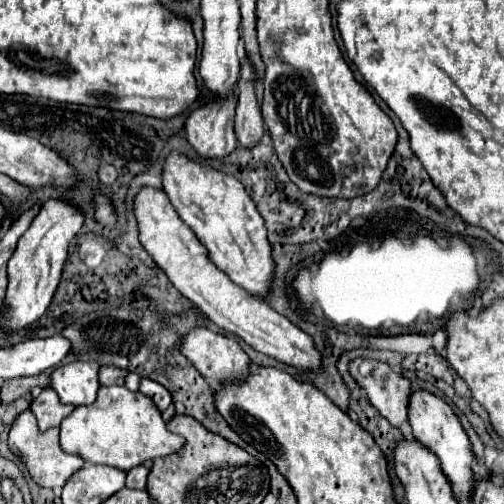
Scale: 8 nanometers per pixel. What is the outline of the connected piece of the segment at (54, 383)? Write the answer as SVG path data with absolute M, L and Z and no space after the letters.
M73 361L61 365L51 375L51 387L59 391L61 403L89 405L95 401L99 391L99 363Z

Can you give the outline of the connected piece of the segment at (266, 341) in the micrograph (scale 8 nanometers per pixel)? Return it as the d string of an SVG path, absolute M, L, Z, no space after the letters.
M143 187L133 199L133 215L139 229L139 241L153 257L155 265L163 269L175 289L193 301L215 325L241 337L255 351L271 355L287 365L303 369L317 369L321 365L321 355L307 333L297 329L289 319L281 317L259 297L253 297L245 289L237 287L221 269L209 261L207 249L181 221L163 189Z

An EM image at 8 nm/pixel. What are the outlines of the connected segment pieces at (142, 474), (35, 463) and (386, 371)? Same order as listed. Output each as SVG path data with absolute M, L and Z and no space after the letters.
M145 465L131 469L127 473L127 487L129 489L145 489L147 487L147 475L149 475L149 469Z
M27 409L23 411L13 427L11 427L11 433L9 433L9 447L15 455L19 455L23 459L23 463L27 465L33 481L41 487L63 487L67 483L67 479L79 471L83 467L83 459L79 455L73 455L73 453L65 453L59 445L59 429L49 429L49 431L39 431L37 427L37 419L33 417L33 413Z
M357 357L349 363L349 373L357 385L367 393L371 405L393 425L399 427L407 421L407 403L411 383L395 373L387 363Z

